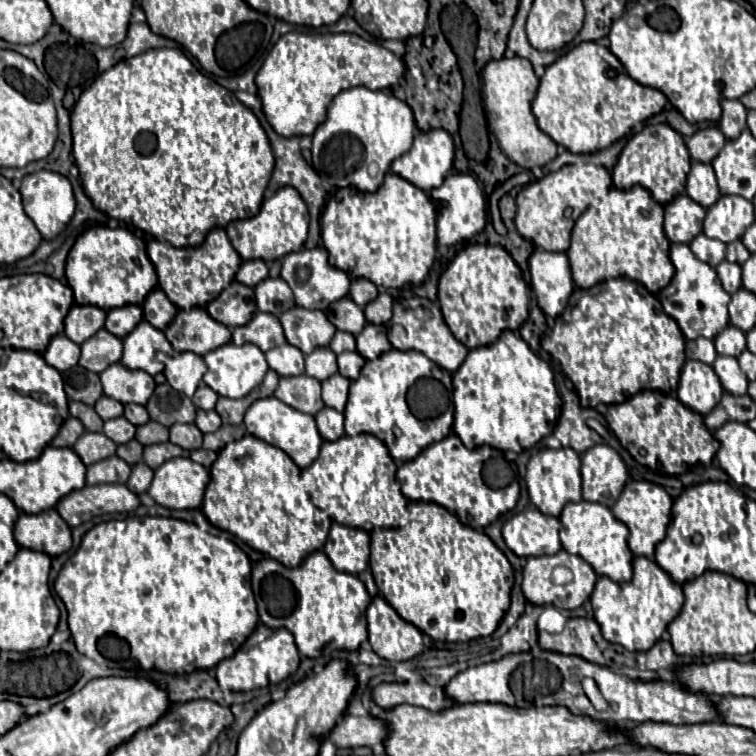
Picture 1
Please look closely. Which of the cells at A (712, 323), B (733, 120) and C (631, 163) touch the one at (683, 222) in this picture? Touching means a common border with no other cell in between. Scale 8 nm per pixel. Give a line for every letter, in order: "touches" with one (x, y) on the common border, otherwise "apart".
A: touches (680, 243)
B: apart
C: touches (674, 197)

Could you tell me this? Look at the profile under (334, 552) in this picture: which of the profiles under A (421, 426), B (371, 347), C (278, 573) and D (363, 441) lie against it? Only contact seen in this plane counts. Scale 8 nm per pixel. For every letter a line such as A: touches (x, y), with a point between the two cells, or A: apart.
A: apart
B: apart
C: touches (334, 566)
D: touches (351, 527)

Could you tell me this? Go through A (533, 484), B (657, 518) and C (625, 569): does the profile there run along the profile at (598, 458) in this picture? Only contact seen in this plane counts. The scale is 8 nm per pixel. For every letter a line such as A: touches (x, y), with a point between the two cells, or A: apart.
A: touches (580, 476)
B: touches (620, 492)
C: touches (597, 502)

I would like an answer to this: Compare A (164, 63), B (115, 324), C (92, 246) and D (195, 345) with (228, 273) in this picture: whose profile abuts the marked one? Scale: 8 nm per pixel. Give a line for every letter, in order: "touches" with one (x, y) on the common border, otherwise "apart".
A: touches (185, 246)
B: apart
C: touches (152, 263)
D: touches (191, 307)

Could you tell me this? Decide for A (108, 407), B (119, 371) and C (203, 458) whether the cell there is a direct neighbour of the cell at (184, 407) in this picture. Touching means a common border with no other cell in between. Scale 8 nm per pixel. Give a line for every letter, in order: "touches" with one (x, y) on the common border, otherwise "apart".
A: apart
B: touches (151, 395)
C: apart

